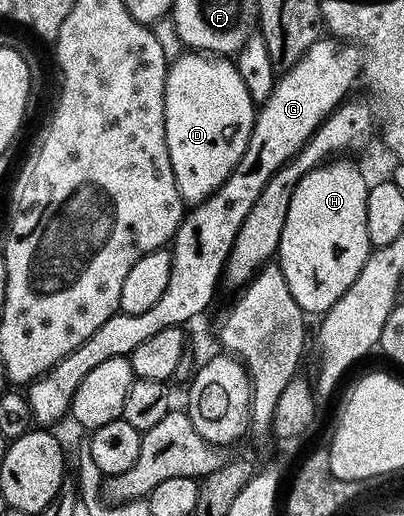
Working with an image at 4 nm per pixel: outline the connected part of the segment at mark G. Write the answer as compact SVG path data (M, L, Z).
M322 36L312 44L312 48L308 48L308 52L304 52L304 56L291 70L285 71L275 81L272 92L266 97L265 102L257 107L254 115L254 127L250 133L248 144L244 148L244 156L240 156L236 168L230 173L228 180L224 180L222 187L215 194L211 194L205 202L199 202L193 208L185 211L183 220L178 225L177 232L174 233L168 288L164 288L164 296L160 296L160 300L156 300L156 304L152 308L148 308L148 312L113 314L111 318L104 320L104 324L100 324L100 328L96 328L96 332L92 332L92 336L88 336L88 340L84 340L84 344L80 344L80 348L68 352L68 356L64 356L64 360L57 362L47 374L41 374L39 378L35 378L25 387L24 395L30 406L31 419L39 427L53 427L53 422L58 422L62 417L70 414L70 405L76 396L76 388L80 388L80 380L84 380L84 376L88 376L88 372L92 372L92 368L96 368L96 364L104 364L104 360L109 358L129 356L136 348L140 348L140 344L144 344L144 340L156 336L156 332L164 332L164 328L173 326L185 327L185 322L200 317L213 304L214 293L218 290L218 282L220 286L220 279L223 277L230 249L236 240L236 232L240 228L240 224L244 224L244 216L248 216L248 211L252 209L256 196L260 196L260 192L264 192L264 184L268 184L270 177L281 166L291 162L302 151L306 141L320 129L323 120L347 101L349 94L346 93L353 88L354 81L362 78L363 61L364 51L361 46L355 46L352 42L343 42L341 38Z

